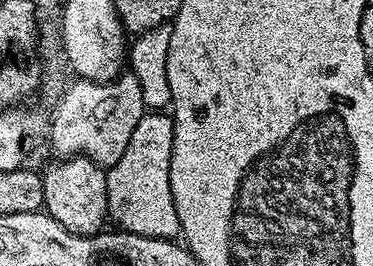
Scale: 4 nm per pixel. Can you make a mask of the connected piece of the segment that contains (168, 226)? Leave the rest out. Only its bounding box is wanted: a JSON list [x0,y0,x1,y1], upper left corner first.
[106,23,180,240]

